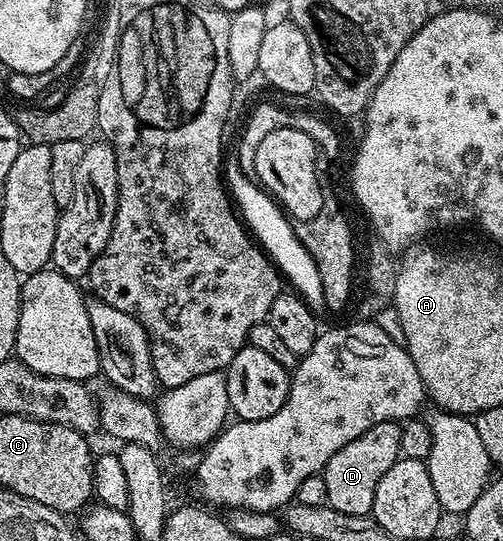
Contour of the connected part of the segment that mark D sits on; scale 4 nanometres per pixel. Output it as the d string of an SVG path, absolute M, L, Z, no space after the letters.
M398 421L377 423L365 431L365 435L357 435L353 443L345 443L333 459L323 468L327 504L345 515L368 516L373 507L373 495L377 495L377 483L381 483L385 471L393 467L401 456L401 425Z

